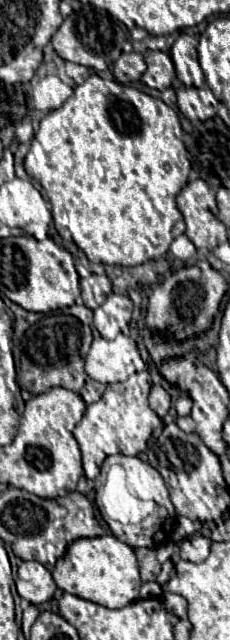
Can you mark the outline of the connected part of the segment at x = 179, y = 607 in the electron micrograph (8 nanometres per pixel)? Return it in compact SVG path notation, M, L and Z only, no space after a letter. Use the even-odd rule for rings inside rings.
M164 593L164 603L168 607L168 611L172 611L174 615L178 615L180 619L186 619L186 599L176 595L176 593Z

